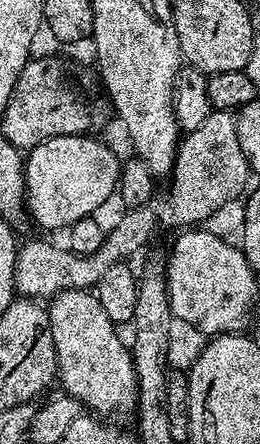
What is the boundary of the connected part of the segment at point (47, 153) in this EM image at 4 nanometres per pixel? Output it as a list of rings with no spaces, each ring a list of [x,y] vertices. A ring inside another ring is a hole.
[[[60,135],[42,141],[29,150],[26,162],[26,197],[28,209],[46,229],[58,229],[62,221],[73,223],[87,215],[93,214],[111,196],[115,196],[118,188],[120,158],[106,145],[98,141],[89,141],[86,135]]]

